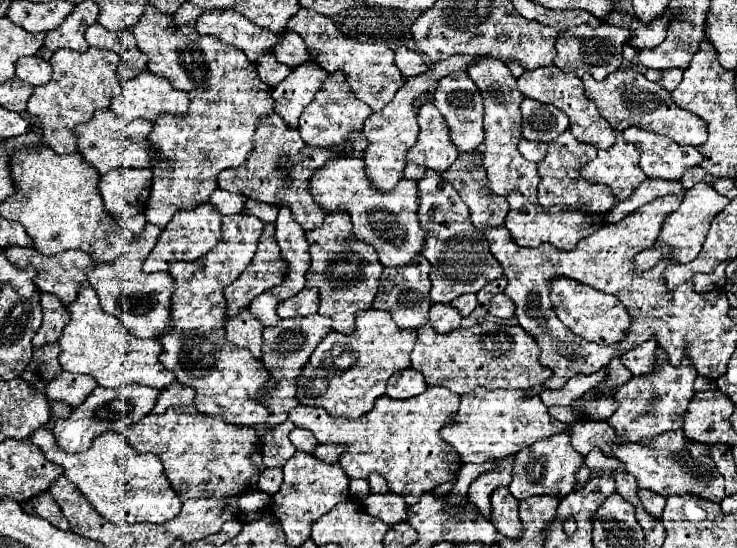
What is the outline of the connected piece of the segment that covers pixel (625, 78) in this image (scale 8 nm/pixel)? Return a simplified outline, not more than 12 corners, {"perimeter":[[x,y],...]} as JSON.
{"perimeter":[[644,74],[582,76],[586,98],[628,126],[682,146],[706,140],[704,120]]}

